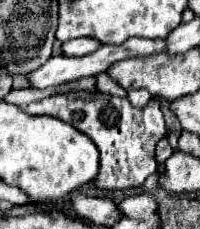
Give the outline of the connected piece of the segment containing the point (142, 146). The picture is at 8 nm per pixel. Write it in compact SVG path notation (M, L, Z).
M72 91L46 97L38 103L30 103L24 111L28 115L56 117L88 135L92 143L98 145L100 171L94 183L100 189L140 187L148 175L156 173L154 147L166 135L164 115L156 99L150 99L150 103L144 109L136 109L128 105L128 99L122 97L112 97L106 93L96 93L90 97L90 93L86 91Z

